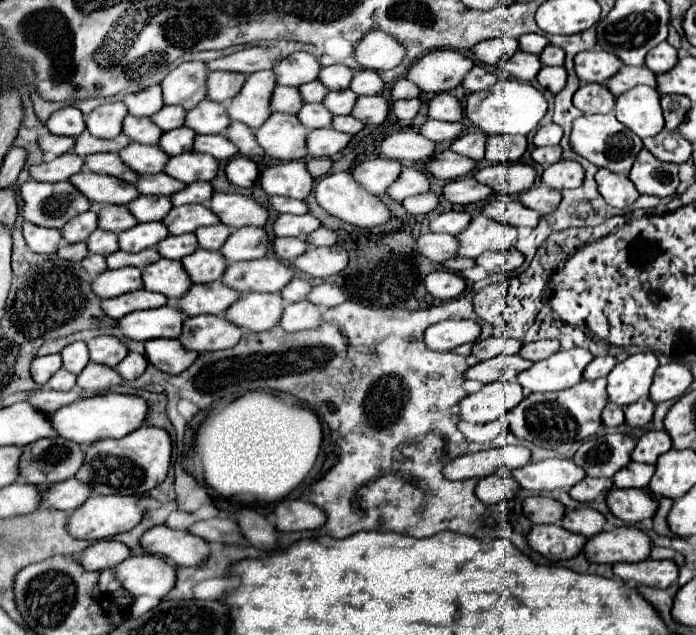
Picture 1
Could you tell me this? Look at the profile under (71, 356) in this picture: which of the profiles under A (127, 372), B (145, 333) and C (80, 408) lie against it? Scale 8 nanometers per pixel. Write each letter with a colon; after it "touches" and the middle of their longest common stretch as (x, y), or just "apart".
A: apart
B: apart
C: apart

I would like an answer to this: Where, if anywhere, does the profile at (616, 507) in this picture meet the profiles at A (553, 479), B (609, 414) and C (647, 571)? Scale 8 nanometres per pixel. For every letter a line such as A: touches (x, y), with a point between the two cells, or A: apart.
A: apart
B: apart
C: apart

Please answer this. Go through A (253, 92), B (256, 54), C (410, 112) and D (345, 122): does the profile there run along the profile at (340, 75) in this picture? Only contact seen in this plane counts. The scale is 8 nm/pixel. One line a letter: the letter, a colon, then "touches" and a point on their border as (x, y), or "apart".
A: apart
B: apart
C: apart
D: apart

